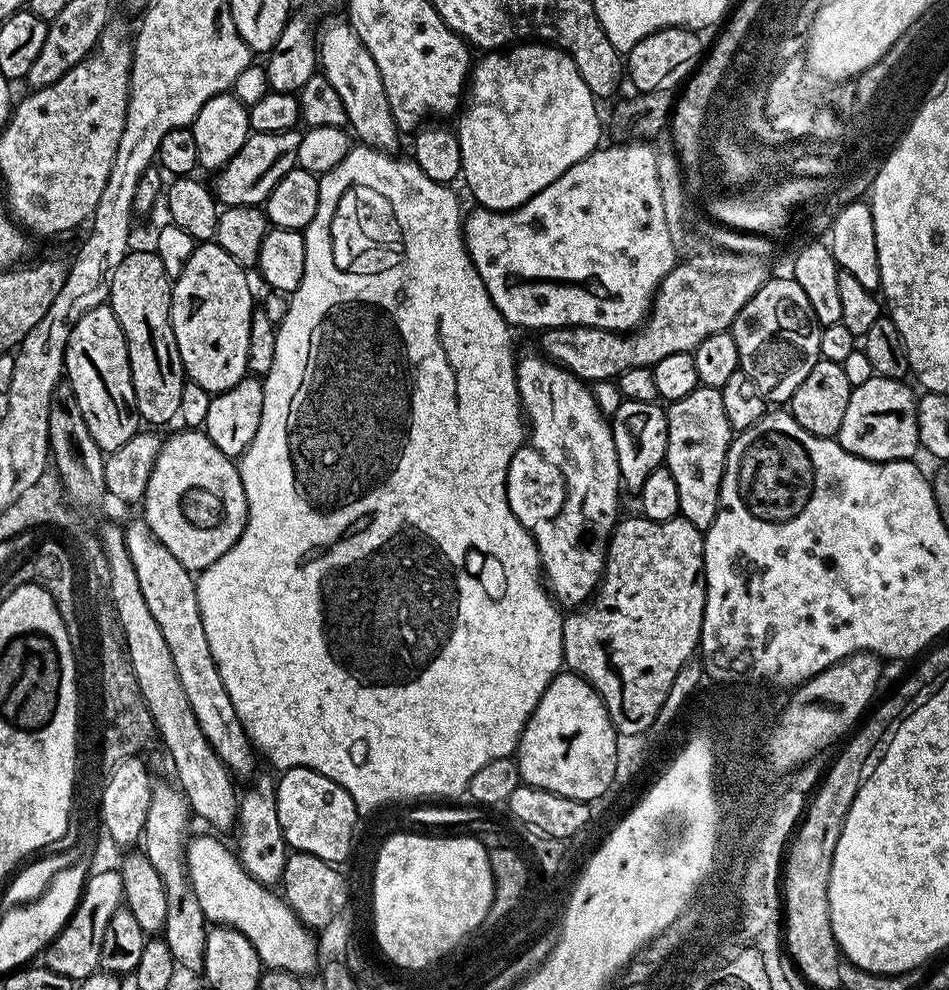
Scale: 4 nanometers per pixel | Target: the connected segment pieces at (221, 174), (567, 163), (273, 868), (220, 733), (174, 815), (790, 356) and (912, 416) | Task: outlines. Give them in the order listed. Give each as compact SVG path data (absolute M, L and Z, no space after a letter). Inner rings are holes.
M293 130L278 134L262 134L252 132L248 141L230 158L225 168L215 173L214 195L221 205L227 207L254 207L263 205L270 198L270 190L290 174L290 170L297 167L298 142L301 133Z
M517 42L503 50L492 50L481 56L484 57L477 64L475 61L471 65L470 83L466 88L466 103L459 113L459 116L461 116L458 135L460 138L460 153L462 154L460 170L463 183L468 183L468 188L472 191L472 196L476 199L475 203L479 207L489 208L495 212L511 212L512 209L525 204L530 198L534 198L534 194L546 190L546 186L550 186L550 182L562 178L562 174L566 174L566 170L570 170L570 166L582 162L591 152L595 152L597 148L601 147L600 116L596 113L598 101L593 96L590 86L586 86L586 82L582 78L580 71L576 69L576 64L572 61L572 57L563 48L555 47L551 43Z
M257 775L251 781L252 788L243 789L238 800L236 827L234 837L234 853L241 866L249 872L258 883L276 886L284 879L284 863L288 861L289 847L282 834L282 826L276 809L277 781L268 776ZM256 780L256 781L255 781Z
M136 518L126 524L124 537L126 550L130 550L130 562L134 562L134 574L138 574L138 586L142 586L142 598L146 598L150 614L154 622L158 622L162 638L166 638L166 646L174 658L178 678L182 681L182 690L190 701L190 710L194 710L194 718L198 718L198 726L202 726L202 734L206 734L206 742L210 742L214 754L218 754L233 777L251 777L257 771L258 758L244 723L238 718L238 710L234 710L234 702L230 702L230 694L226 694L226 686L222 682L222 674L218 674L214 654L210 654L206 630L202 630L202 614L198 610L193 573L182 566L182 562L178 562L178 558L174 558L166 546L162 546L158 538L154 538L143 518Z
M157 783L152 789L150 810L146 814L144 823L142 851L150 858L154 870L158 870L158 878L162 878L162 886L166 886L166 922L162 938L170 948L175 963L181 969L184 967L188 972L199 973L204 967L204 947L210 931L210 923L191 888L185 864L185 845L190 839L188 802L179 787L169 784Z
M770 278L760 287L758 294L742 306L738 318L734 318L730 333L737 344L738 358L740 359L739 371L744 372L754 386L764 395L765 401L774 403L776 406L784 406L791 401L794 390L802 386L806 374L814 370L814 366L822 359L820 355L820 330L822 325L816 321L814 310L810 310L810 302L806 298L806 293L802 291L802 286L791 278L776 280Z
M874 374L868 382L853 388L838 433L840 445L858 458L879 464L891 460L912 460L922 445L916 417L918 396L906 385L904 380L891 380Z

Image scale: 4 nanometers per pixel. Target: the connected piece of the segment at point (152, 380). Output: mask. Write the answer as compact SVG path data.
M155 250L129 251L110 273L108 284L107 303L118 318L118 326L122 326L128 347L136 414L148 426L168 424L179 417L178 405L186 382L184 363L178 354L178 342L172 329L172 286L166 266L162 266L162 258L158 258Z

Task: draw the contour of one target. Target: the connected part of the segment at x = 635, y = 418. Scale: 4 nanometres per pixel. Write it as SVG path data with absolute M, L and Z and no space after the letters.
M621 399L616 412L611 413L614 450L618 450L618 470L625 489L639 493L650 474L668 458L668 414L659 403Z

